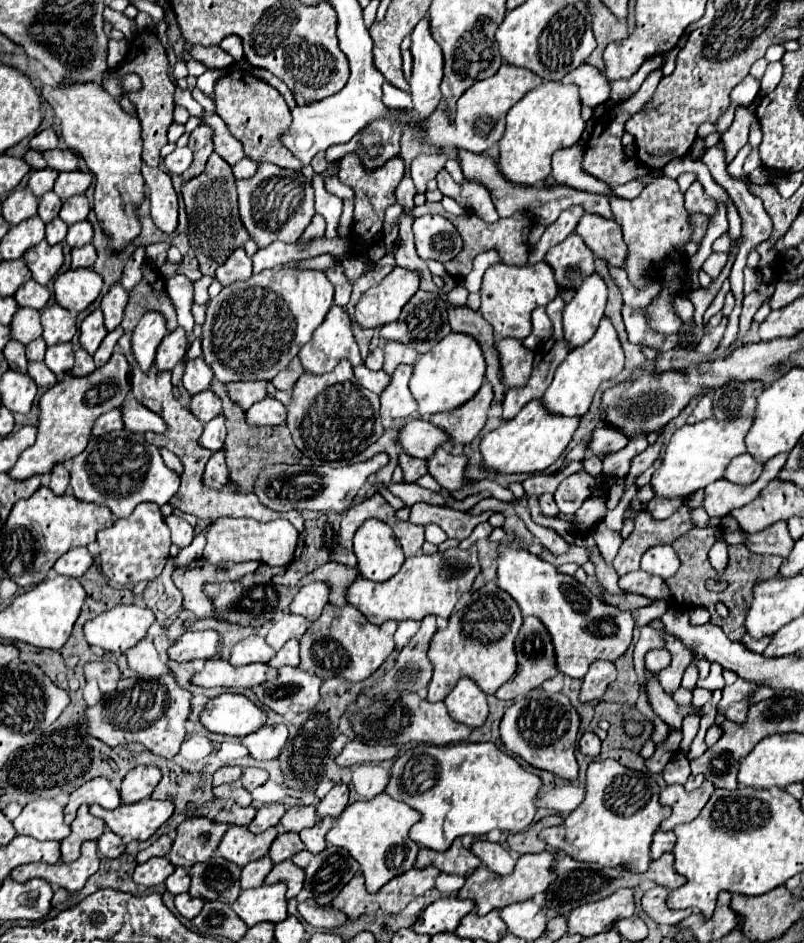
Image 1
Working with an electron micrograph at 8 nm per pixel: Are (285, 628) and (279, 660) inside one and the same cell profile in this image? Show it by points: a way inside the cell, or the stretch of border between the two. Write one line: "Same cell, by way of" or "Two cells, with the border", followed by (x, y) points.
Two cells, with the border (277, 652), (284, 646), (284, 643), (287, 643), (290, 639), (299, 640)

